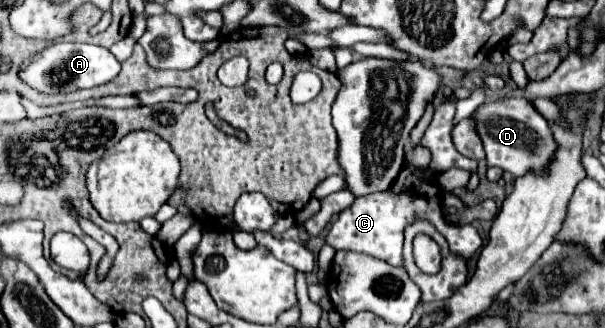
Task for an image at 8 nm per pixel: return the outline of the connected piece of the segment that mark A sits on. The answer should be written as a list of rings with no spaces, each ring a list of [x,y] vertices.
[[[54,44],[42,50],[38,56],[28,60],[20,70],[20,78],[30,84],[32,88],[48,94],[56,92],[72,92],[78,88],[90,88],[98,84],[106,84],[116,78],[120,72],[120,62],[108,48],[100,48],[94,44]]]

